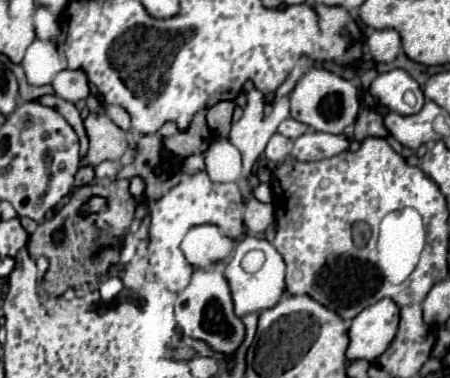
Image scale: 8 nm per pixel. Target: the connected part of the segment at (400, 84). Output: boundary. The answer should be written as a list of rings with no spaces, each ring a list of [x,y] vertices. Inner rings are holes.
[[[392,69],[386,73],[380,73],[372,85],[370,85],[370,95],[376,97],[376,101],[386,107],[388,111],[396,111],[400,115],[414,115],[420,111],[420,107],[424,105],[424,95],[420,91],[420,85],[404,71],[404,69]],[[412,89],[418,97],[416,107],[410,107],[402,101],[402,95]]]

